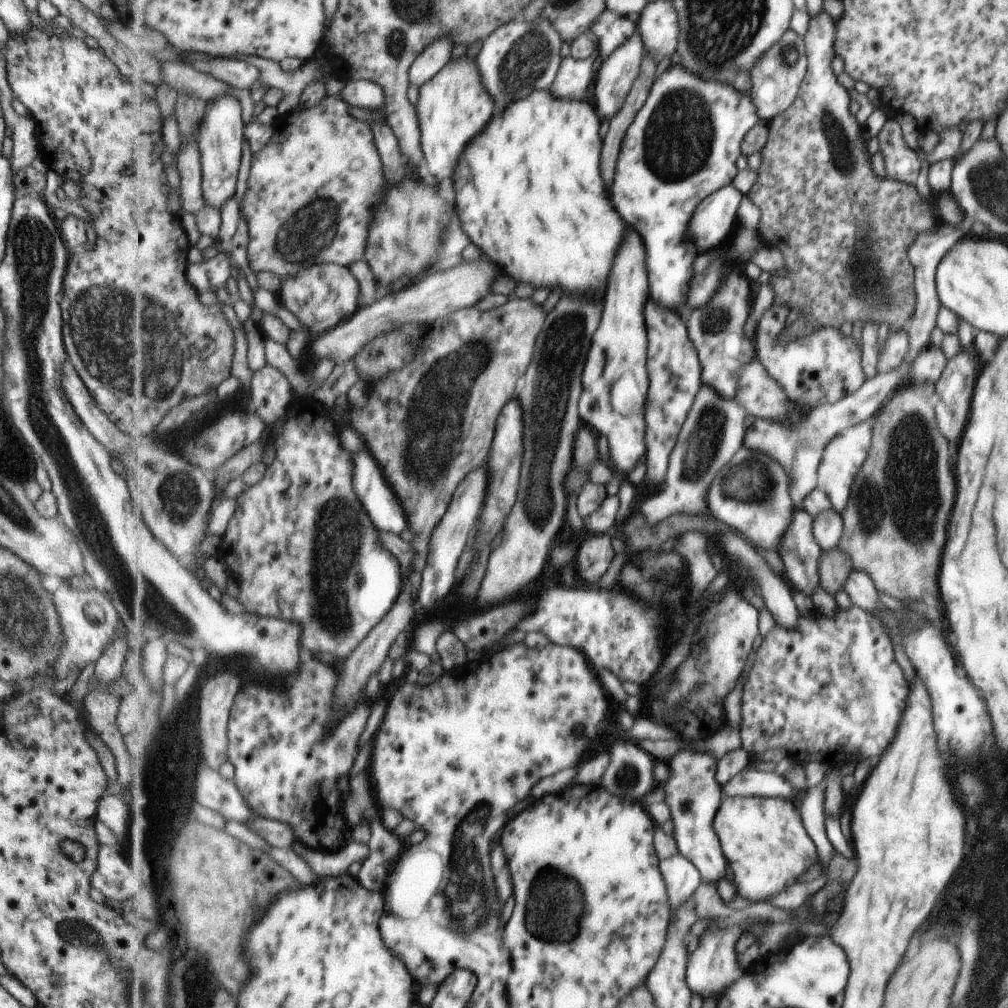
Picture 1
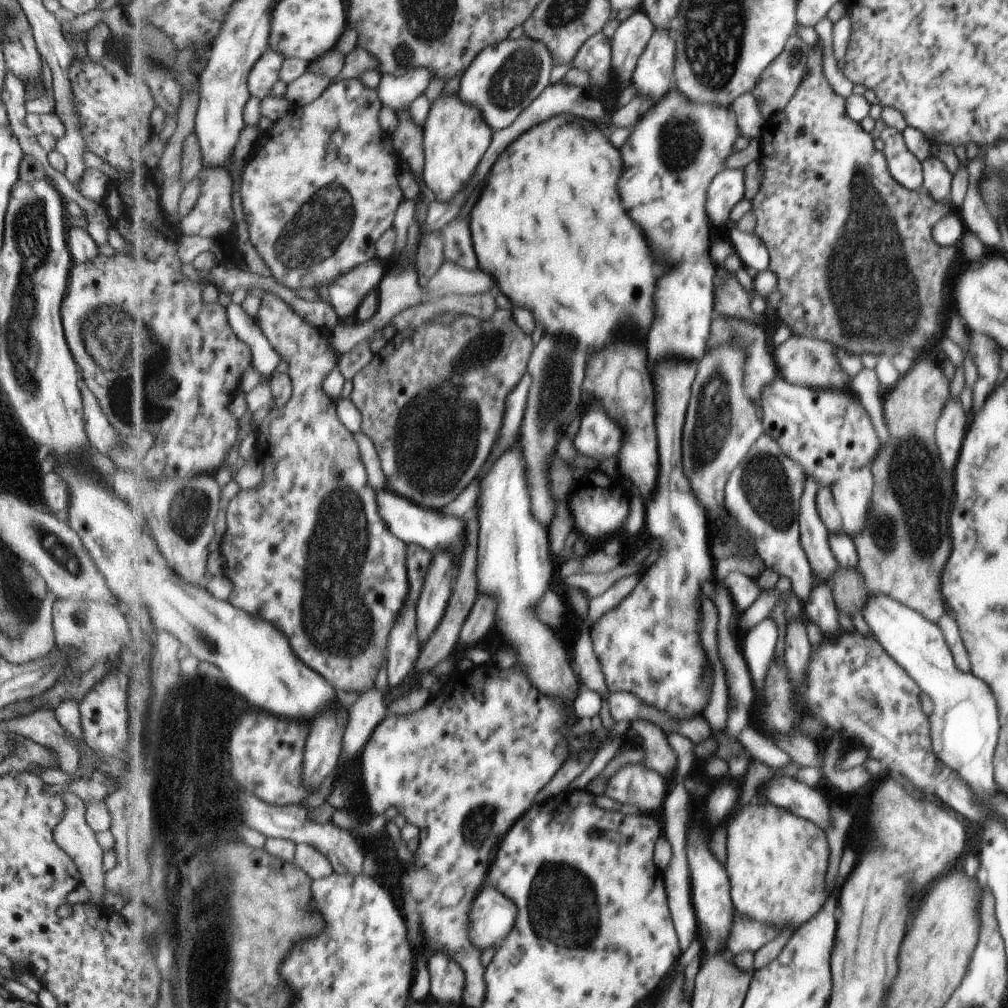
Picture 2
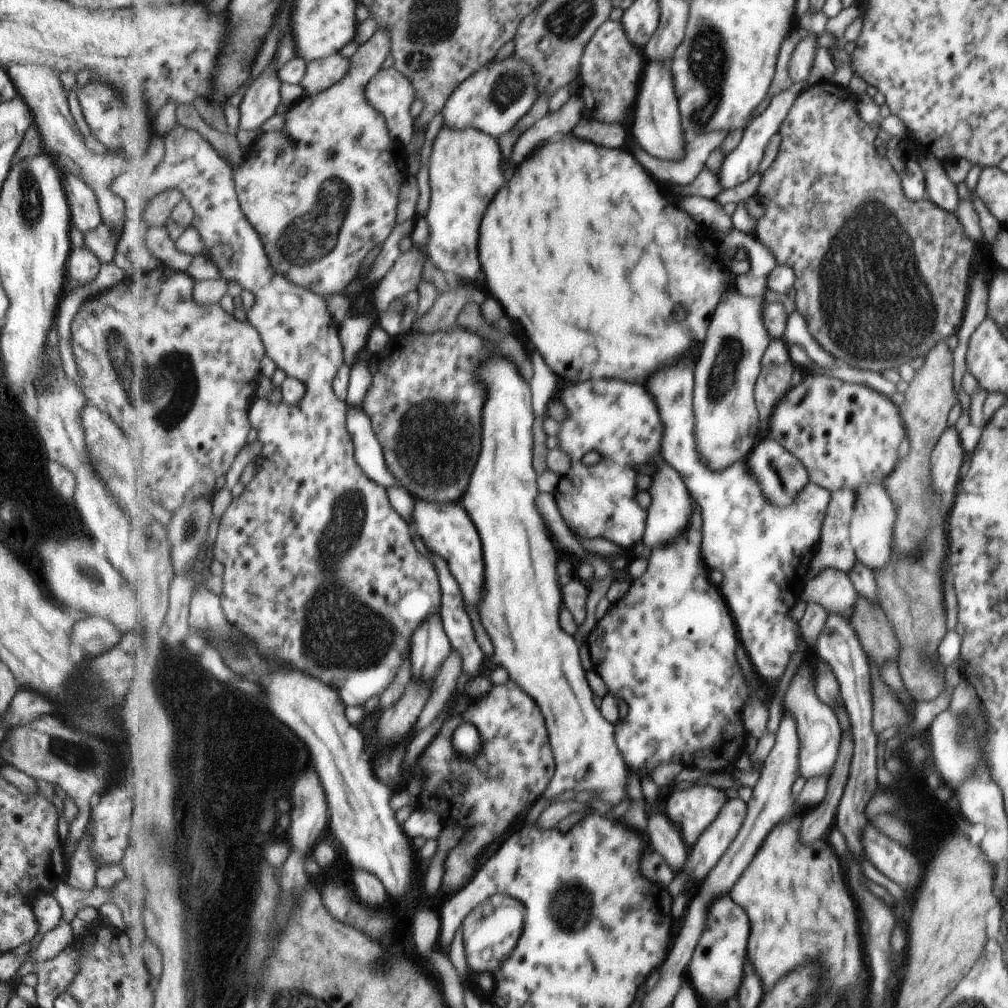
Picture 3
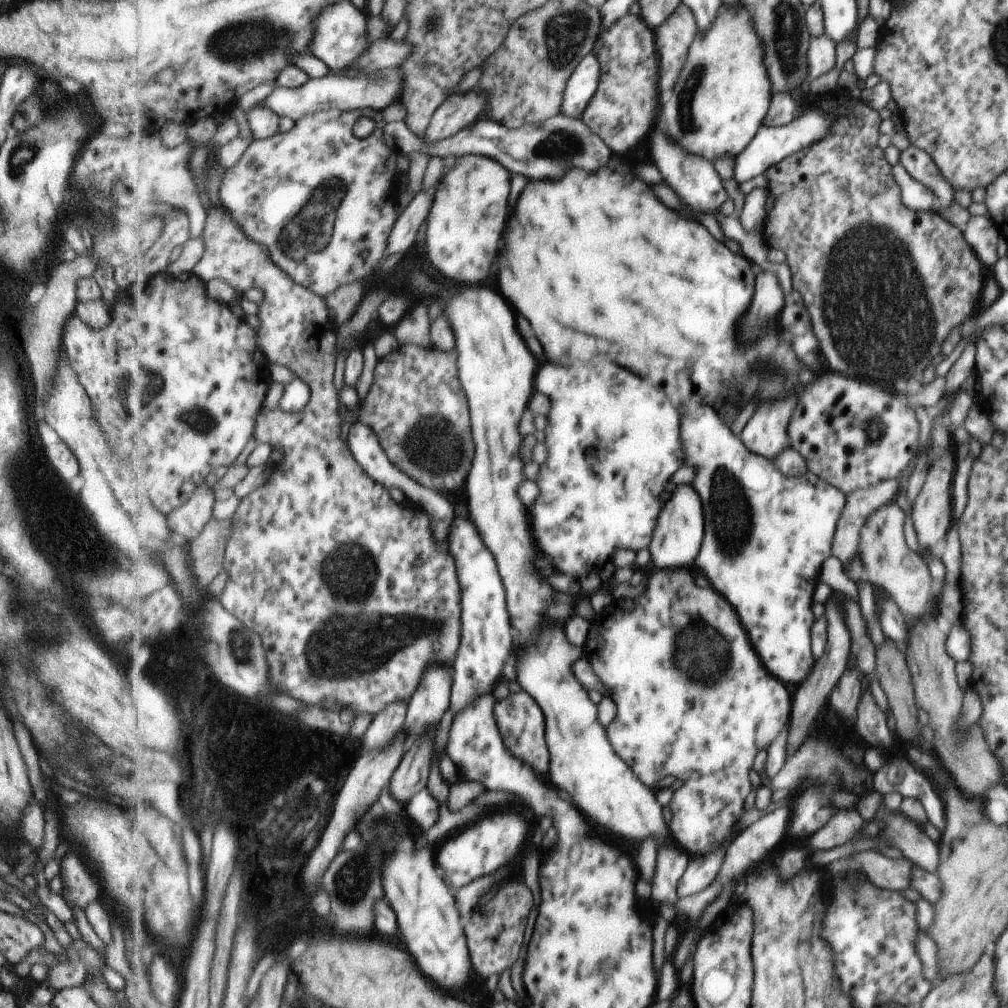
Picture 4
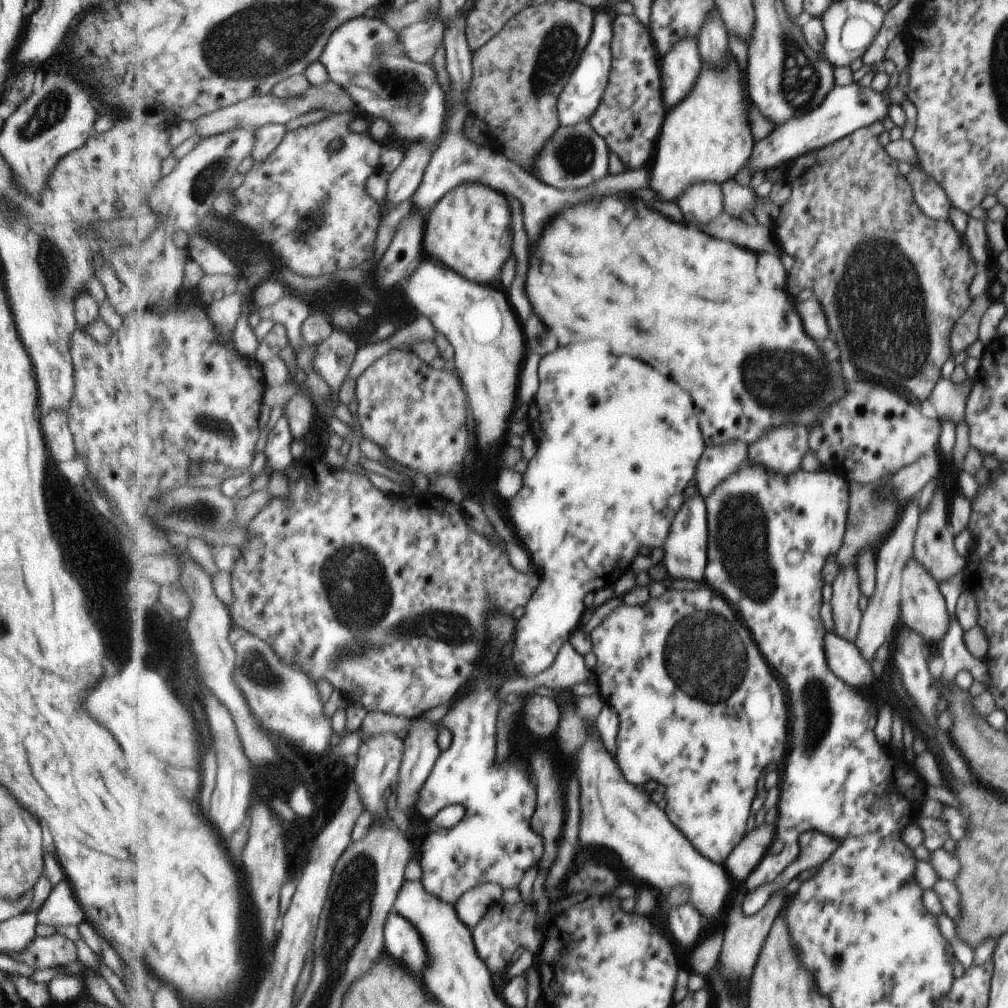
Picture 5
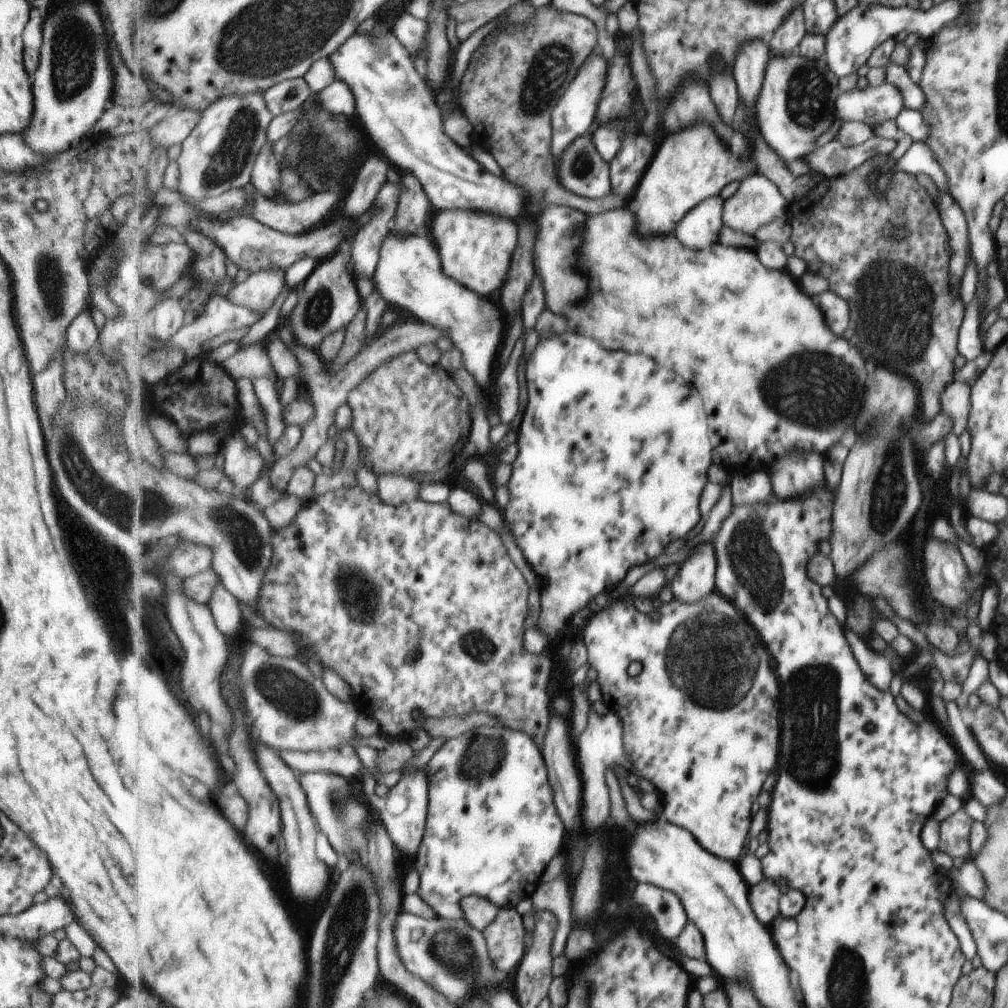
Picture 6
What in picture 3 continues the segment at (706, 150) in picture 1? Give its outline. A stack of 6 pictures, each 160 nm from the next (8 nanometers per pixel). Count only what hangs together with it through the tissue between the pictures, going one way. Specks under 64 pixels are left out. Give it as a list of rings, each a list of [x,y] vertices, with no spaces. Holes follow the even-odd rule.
[[[681,358],[681,362],[675,362],[673,366],[665,366],[657,370],[649,382],[647,390],[653,394],[659,410],[661,410],[661,420],[663,420],[663,456],[665,460],[679,470],[683,476],[689,492],[693,498],[701,504],[703,514],[705,514],[705,562],[713,570],[721,570],[725,574],[725,582],[721,586],[725,598],[729,598],[729,606],[733,610],[733,616],[737,618],[737,626],[741,632],[741,640],[747,646],[755,668],[759,674],[767,680],[777,680],[781,678],[781,670],[787,668],[791,654],[797,650],[797,630],[799,624],[789,618],[789,610],[795,606],[797,596],[797,584],[805,584],[805,576],[809,572],[809,562],[817,552],[820,541],[821,526],[823,525],[828,504],[832,494],[824,490],[823,487],[807,482],[799,494],[797,500],[789,506],[775,506],[771,504],[763,490],[761,484],[751,476],[749,472],[749,458],[743,458],[741,462],[721,470],[721,472],[711,472],[705,468],[705,456],[701,464],[701,454],[697,454],[697,436],[693,436],[693,424],[695,424],[695,414],[693,414],[693,388],[695,388],[695,362],[691,358]]]

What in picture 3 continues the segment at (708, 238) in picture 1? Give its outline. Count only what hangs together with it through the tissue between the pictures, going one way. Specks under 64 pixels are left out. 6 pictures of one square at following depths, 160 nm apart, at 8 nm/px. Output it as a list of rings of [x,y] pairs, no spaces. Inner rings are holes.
[[[806,82],[795,83],[795,86],[791,86],[789,90],[781,92],[780,94],[775,94],[771,98],[771,104],[767,106],[767,109],[759,117],[755,118],[752,123],[748,126],[745,131],[745,137],[739,147],[725,157],[724,163],[720,167],[718,173],[718,180],[721,182],[721,186],[725,189],[733,189],[739,187],[741,184],[745,184],[747,180],[753,179],[753,176],[757,174],[759,170],[759,164],[763,160],[763,154],[765,154],[765,148],[769,144],[769,140],[779,133],[785,118],[789,116],[793,104],[797,101],[797,96],[806,90],[808,85]]]

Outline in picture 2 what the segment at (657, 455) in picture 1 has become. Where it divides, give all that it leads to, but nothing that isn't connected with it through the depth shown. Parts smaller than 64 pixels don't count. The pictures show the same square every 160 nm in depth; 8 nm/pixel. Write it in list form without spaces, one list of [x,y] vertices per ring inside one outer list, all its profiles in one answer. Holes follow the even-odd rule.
[[[663,360],[655,368],[661,472],[657,488],[647,500],[647,524],[651,534],[665,542],[667,552],[617,608],[591,626],[591,640],[595,628],[595,654],[611,692],[635,692],[647,704],[683,720],[701,714],[711,700],[711,678],[705,672],[707,656],[699,642],[697,626],[701,624],[701,582],[713,574],[709,524],[683,474],[683,428],[697,368],[699,362],[687,360]]]

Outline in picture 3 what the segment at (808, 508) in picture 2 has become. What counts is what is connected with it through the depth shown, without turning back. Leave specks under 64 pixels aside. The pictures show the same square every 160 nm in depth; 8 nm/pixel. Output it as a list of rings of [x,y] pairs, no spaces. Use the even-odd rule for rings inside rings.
[[[825,568],[805,584],[801,598],[821,602],[827,614],[839,614],[845,620],[849,620],[853,604],[859,596],[848,574],[835,568]]]

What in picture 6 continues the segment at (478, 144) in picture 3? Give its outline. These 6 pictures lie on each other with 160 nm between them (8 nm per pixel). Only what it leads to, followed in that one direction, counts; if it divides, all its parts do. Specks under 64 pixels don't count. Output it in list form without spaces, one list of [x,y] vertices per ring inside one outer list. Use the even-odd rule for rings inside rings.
[[[445,210],[433,220],[433,236],[441,250],[445,272],[485,296],[505,284],[513,262],[513,252],[517,248],[517,232],[517,224],[509,218],[495,218],[493,214],[481,210]]]

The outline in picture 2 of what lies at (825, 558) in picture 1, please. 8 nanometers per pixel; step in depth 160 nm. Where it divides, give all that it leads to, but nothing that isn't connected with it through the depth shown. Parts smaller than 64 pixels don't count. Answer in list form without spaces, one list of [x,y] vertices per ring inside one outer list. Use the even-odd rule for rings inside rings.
[[[839,567],[830,578],[830,591],[834,605],[849,618],[850,614],[860,613],[860,608],[867,598],[861,575],[855,568]]]

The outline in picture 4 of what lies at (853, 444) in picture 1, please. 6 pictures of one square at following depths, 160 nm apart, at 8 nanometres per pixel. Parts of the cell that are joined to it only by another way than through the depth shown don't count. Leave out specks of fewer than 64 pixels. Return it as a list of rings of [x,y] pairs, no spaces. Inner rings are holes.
[[[895,501],[876,508],[859,527],[857,537],[858,559],[866,572],[866,580],[873,587],[883,589],[893,599],[905,618],[921,618],[925,611],[935,611],[935,599],[931,598],[930,572],[924,561],[909,550],[903,539],[904,512]]]

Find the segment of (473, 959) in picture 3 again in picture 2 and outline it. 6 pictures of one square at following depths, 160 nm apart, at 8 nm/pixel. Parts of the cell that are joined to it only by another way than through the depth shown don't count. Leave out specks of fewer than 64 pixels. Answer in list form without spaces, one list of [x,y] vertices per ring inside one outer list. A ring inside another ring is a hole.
[[[495,885],[484,886],[485,890],[475,902],[471,912],[471,940],[479,948],[489,948],[503,944],[509,936],[515,920],[517,905],[504,892],[497,890]]]

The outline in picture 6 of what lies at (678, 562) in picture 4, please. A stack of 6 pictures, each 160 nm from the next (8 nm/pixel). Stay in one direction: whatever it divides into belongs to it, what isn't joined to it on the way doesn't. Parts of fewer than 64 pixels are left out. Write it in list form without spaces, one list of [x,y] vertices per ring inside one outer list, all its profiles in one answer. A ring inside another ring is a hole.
[[[709,542],[697,544],[695,550],[681,562],[681,570],[671,581],[671,590],[681,602],[697,602],[716,588],[716,550]]]

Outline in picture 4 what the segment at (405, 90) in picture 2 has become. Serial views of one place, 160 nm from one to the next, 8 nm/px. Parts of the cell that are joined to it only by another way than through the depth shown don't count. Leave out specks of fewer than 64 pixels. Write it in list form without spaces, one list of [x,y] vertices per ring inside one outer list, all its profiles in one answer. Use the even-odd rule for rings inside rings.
[[[388,68],[377,73],[367,73],[350,79],[335,74],[323,78],[310,78],[305,84],[295,88],[279,87],[264,100],[263,104],[273,109],[279,116],[287,116],[293,121],[299,117],[320,113],[333,112],[333,108],[341,112],[351,112],[353,109],[374,108],[379,112],[393,106],[404,91],[403,72],[398,68]]]

